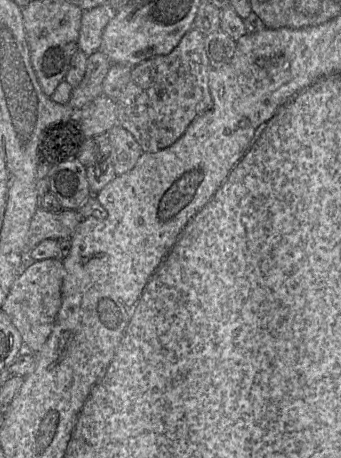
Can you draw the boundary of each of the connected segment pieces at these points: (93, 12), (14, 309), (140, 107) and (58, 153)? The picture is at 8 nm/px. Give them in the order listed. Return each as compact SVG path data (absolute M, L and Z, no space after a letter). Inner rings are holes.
M107 4L83 11L78 38L78 50L81 50L87 56L99 51L103 31L110 21L113 11L116 10L113 10Z
M58 257L43 260L29 260L27 268L13 282L9 294L1 307L1 310L9 316L12 324L20 333L26 347L24 349L29 349L32 353L40 351L52 331L62 304L63 276L63 262Z
M191 28L170 53L134 66L129 82L115 98L118 125L134 136L143 151L154 152L170 146L198 114L211 107L211 65L204 37L199 30Z
M69 119L49 128L40 145L40 161L51 164L66 161L76 157L84 140L77 120Z

